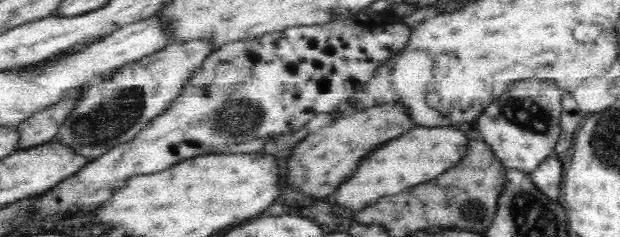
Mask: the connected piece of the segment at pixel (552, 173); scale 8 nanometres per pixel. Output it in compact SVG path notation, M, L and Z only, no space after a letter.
M556 151L547 157L547 159L543 160L543 162L531 172L530 177L534 185L537 186L543 194L546 194L554 201L560 200L563 185L561 183L563 165L561 161L559 161Z

